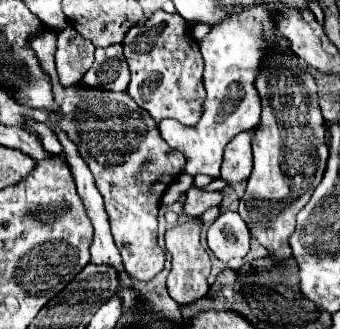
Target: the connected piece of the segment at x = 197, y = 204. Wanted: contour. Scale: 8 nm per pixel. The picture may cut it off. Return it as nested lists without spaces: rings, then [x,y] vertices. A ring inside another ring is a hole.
[[[194,186],[186,192],[182,210],[186,216],[202,216],[210,206],[220,206],[220,200],[222,200],[220,192],[204,192]]]

